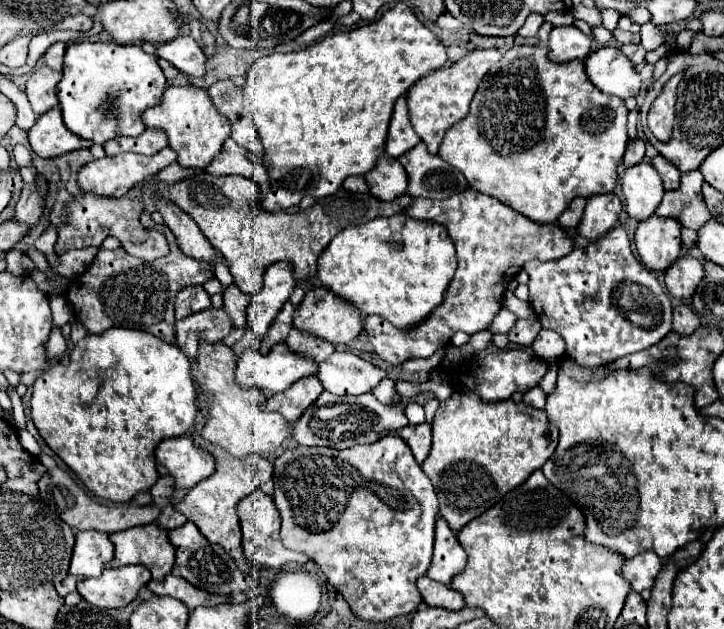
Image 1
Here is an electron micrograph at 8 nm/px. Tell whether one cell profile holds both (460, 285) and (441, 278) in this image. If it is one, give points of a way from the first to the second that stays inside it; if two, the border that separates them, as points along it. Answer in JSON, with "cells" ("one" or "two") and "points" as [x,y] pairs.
{"cells":"two","points":[[416,327],[425,322],[441,306],[457,269],[458,262],[453,241],[448,235],[447,229],[442,224],[437,224]]}

